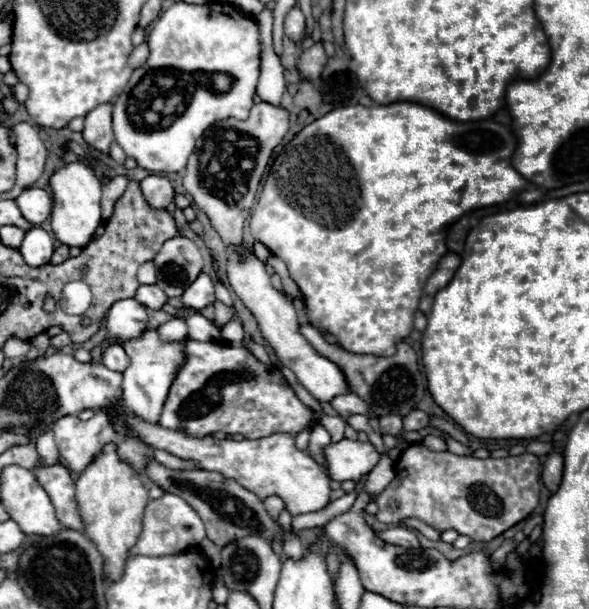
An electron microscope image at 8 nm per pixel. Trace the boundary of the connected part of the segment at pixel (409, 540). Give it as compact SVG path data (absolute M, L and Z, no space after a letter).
M390 527L388 531L382 531L380 537L386 541L386 543L392 543L392 545L402 545L402 547L420 547L420 541L416 537L414 531L406 529L406 527Z

